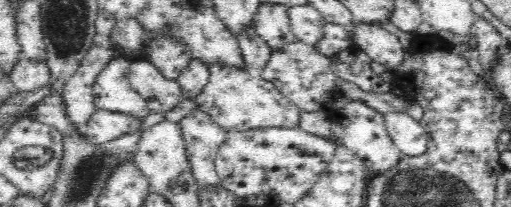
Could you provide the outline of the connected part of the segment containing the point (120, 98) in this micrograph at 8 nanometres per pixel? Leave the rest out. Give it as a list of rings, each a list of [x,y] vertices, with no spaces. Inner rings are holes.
[[[118,54],[98,74],[92,95],[96,109],[131,113],[139,119],[146,118],[151,108],[145,98],[131,88],[127,72],[132,59]]]

